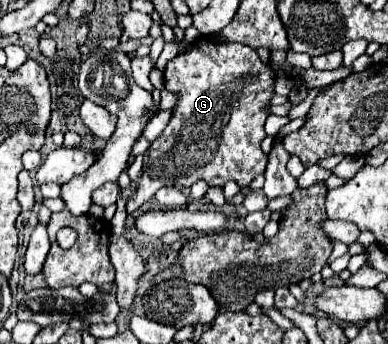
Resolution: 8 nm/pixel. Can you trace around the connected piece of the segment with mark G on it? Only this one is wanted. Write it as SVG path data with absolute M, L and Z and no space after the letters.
M200 36L184 54L178 54L168 62L164 72L164 86L178 94L178 102L174 106L170 124L150 146L148 162L142 170L138 190L126 206L128 214L136 212L144 202L154 198L156 190L162 186L190 188L198 180L204 180L208 186L224 186L224 182L234 180L244 188L264 172L268 162L268 156L260 150L260 142L266 136L264 120L268 116L268 102L274 94L274 70L272 66L262 64L254 48L242 44L214 44L208 42L206 36Z

